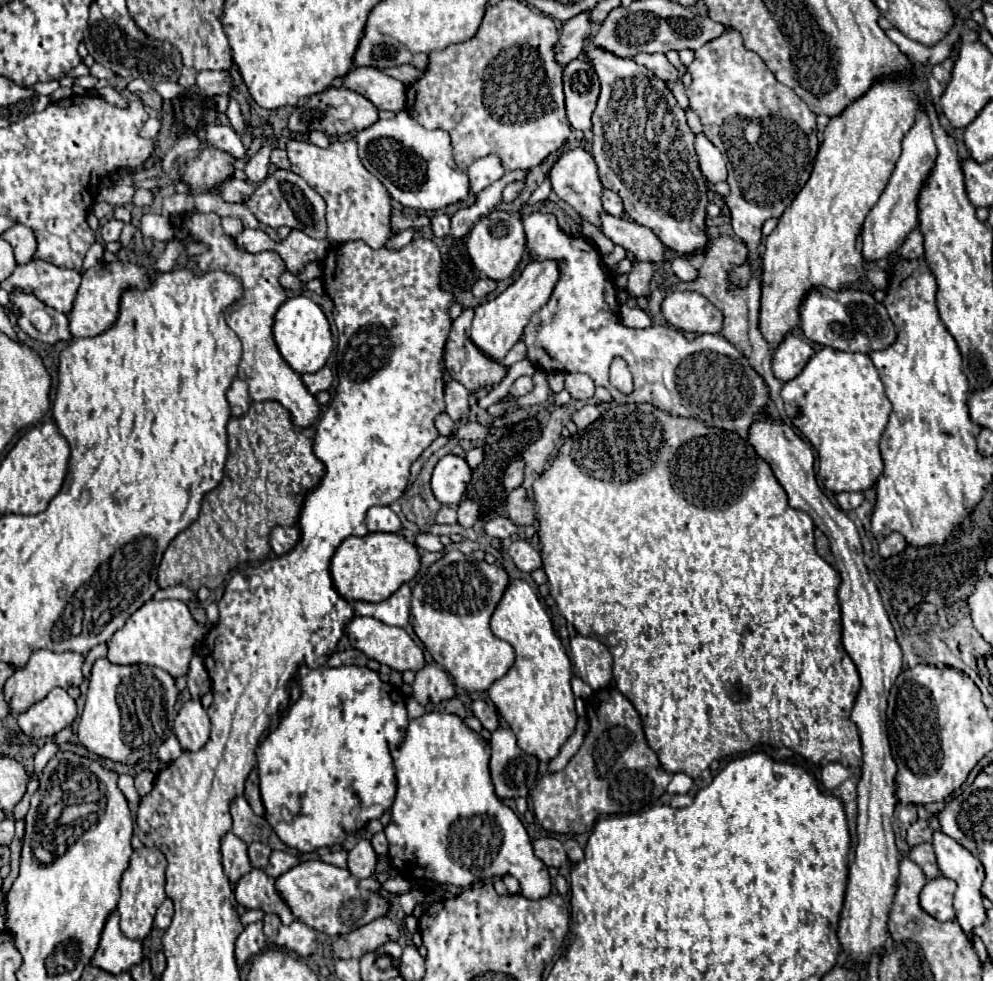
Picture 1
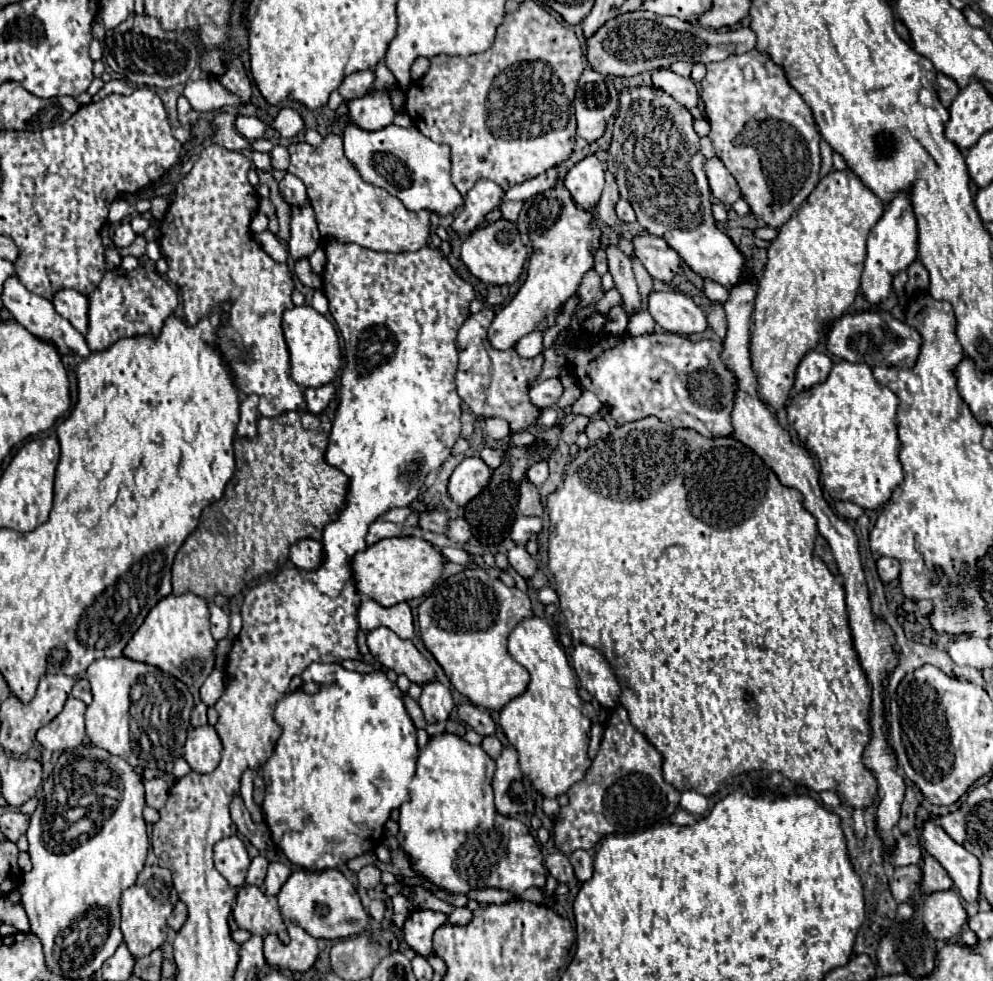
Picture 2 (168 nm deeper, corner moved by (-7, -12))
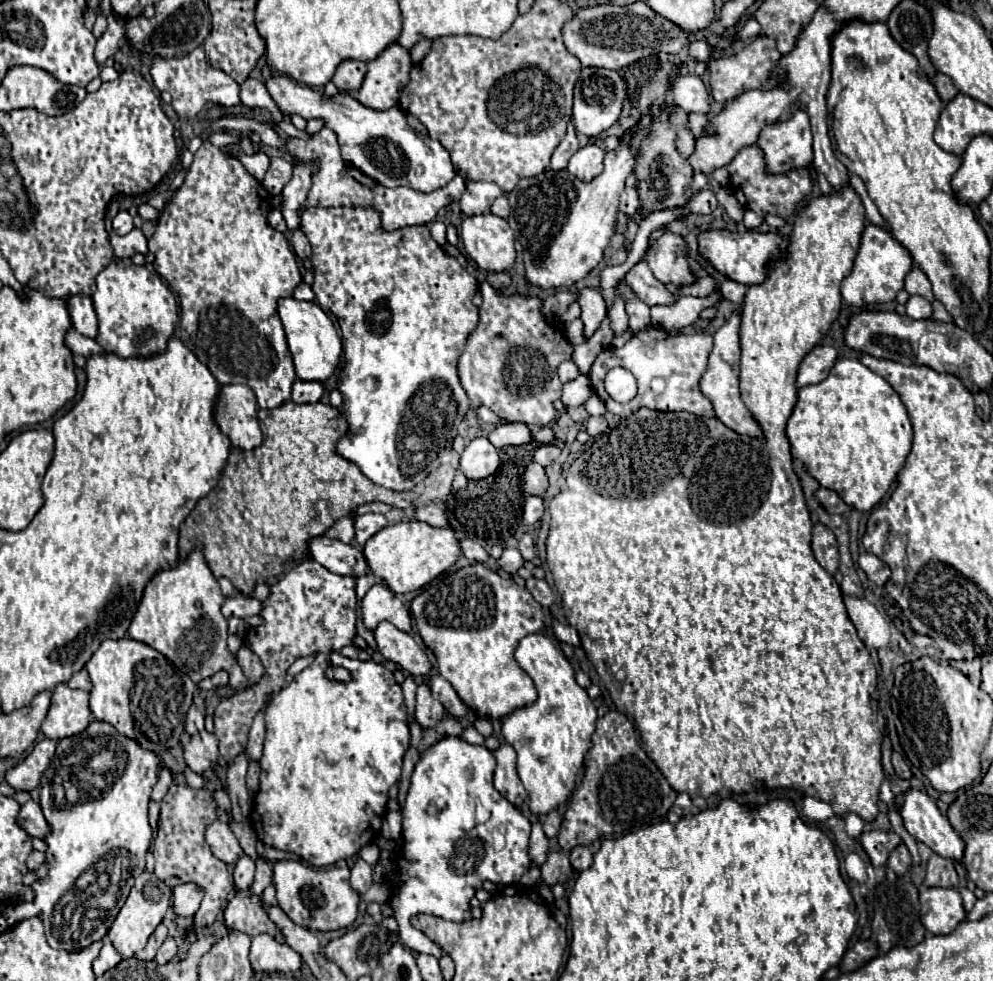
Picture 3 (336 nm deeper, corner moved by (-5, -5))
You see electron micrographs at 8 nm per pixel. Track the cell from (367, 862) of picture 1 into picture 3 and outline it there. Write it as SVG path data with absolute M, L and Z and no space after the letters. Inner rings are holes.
M357 859L357 863L351 869L351 887L357 893L365 893L371 887L371 873L373 873L373 867L363 859Z

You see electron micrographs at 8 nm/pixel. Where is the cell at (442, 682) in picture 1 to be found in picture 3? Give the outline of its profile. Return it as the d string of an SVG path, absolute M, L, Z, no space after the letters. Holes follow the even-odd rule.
M421 683L417 687L417 709L415 709L415 719L419 721L421 727L435 727L445 715L445 709L441 701L437 701L429 689L429 685Z

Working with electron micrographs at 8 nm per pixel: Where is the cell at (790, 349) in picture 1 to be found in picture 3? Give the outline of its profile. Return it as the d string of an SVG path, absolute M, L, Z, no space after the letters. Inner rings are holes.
M815 345L805 355L805 359L801 361L799 375L797 375L797 387L821 383L829 375L835 359L837 359L837 351L833 347L829 347L829 345Z

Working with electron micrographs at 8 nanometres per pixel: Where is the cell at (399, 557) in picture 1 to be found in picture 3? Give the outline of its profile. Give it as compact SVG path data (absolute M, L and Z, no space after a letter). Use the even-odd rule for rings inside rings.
M401 521L387 525L379 533L375 533L363 547L363 555L371 573L383 579L383 583L393 593L409 593L421 589L439 573L449 569L457 561L459 553L459 545L451 529L437 529L421 521Z

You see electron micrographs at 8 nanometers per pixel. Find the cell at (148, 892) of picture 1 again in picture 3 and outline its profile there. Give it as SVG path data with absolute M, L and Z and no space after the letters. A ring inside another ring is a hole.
M143 871L135 879L135 885L133 885L133 889L131 889L125 905L121 907L121 911L119 911L113 927L107 933L107 937L113 943L113 947L121 953L123 959L135 957L147 945L149 935L163 921L165 911L169 909L169 905L171 905L171 889L153 871Z

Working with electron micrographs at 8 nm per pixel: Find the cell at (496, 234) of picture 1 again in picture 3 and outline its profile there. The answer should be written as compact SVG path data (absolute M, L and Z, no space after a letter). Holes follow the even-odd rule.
M493 213L467 217L461 225L467 255L485 271L509 271L515 265L515 235L509 223Z

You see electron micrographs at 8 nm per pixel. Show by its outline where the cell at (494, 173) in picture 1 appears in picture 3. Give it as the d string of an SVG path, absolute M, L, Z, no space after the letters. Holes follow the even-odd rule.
M469 181L461 197L461 211L467 217L489 213L489 205L493 205L499 195L503 195L503 191L499 185L493 185L493 181Z

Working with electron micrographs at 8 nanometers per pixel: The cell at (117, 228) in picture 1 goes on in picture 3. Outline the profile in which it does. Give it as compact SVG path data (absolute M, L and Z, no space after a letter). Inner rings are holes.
M119 211L113 219L113 231L117 235L127 235L129 231L133 231L133 219L127 211Z

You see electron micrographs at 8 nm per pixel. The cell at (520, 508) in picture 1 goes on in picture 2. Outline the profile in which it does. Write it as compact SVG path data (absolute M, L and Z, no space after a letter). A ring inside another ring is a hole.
M529 480L521 482L521 490L519 490L519 514L523 516L541 516L543 514L543 504L539 498L539 488L535 484L531 484Z

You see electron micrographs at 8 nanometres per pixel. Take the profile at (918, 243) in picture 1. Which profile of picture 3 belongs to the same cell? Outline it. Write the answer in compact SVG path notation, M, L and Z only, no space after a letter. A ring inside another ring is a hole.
M913 265L913 269L909 271L909 275L905 277L905 289L909 295L921 295L927 301L933 301L933 291L931 291L931 283L927 279L927 275Z

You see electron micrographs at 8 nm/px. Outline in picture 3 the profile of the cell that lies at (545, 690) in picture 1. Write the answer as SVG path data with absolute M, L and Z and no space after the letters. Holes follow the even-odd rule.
M545 633L523 637L515 649L515 659L521 669L533 677L537 699L531 705L519 707L503 719L503 737L517 751L517 771L529 793L531 813L545 815L567 801L575 787L583 757L593 747L591 735L597 721L597 711L587 691L575 681L575 671L561 649Z

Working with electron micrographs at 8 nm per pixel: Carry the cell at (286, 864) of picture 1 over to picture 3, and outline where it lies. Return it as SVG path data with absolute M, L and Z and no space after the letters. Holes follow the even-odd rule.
M257 859L255 863L257 863L257 871L255 871L255 881L253 881L251 889L253 889L257 895L261 895L261 893L265 891L265 887L269 887L271 881L273 881L273 879L271 879L271 877L273 877L273 865L267 863L265 859Z

